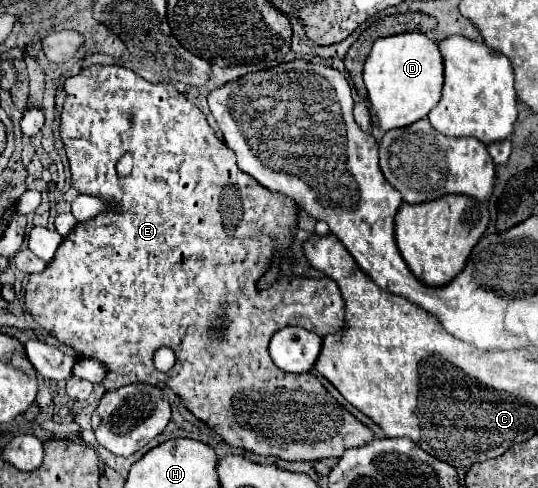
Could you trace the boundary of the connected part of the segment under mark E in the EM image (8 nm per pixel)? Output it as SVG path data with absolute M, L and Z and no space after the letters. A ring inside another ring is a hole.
M91 66L81 70L77 76L67 78L65 82L65 104L61 114L61 140L65 144L69 170L71 170L71 184L79 194L95 196L107 204L113 204L107 212L101 212L99 216L79 222L61 242L57 248L53 260L47 264L47 268L41 274L31 274L27 288L25 288L25 310L33 316L33 320L43 326L51 336L55 336L61 344L71 346L79 358L95 358L105 368L107 374L101 380L101 384L107 390L121 388L131 382L149 382L149 384L165 384L169 390L173 390L187 406L187 410L205 422L213 432L217 432L229 446L243 448L253 454L261 456L277 456L291 462L317 462L323 458L339 458L343 450L363 446L373 440L373 432L363 426L355 416L351 416L325 388L323 384L311 376L311 374L287 374L285 370L277 368L269 356L269 342L275 332L287 326L303 326L307 330L313 330L317 334L337 334L343 328L343 296L339 286L333 280L313 280L303 276L285 276L283 280L273 282L269 286L271 290L259 292L257 280L269 270L269 264L277 258L277 252L281 248L289 248L293 244L293 236L297 232L299 224L299 212L297 204L283 194L275 194L267 188L263 188L257 180L253 180L249 174L241 172L235 164L235 154L213 134L209 128L205 116L201 110L189 102L175 86L171 84L151 84L137 76L135 72L121 68L121 66ZM129 116L135 116L135 128L129 124ZM131 152L133 154L133 172L129 176L119 176L115 166L119 158ZM159 348L171 348L175 352L175 366L169 372L157 372L153 364L153 354Z

